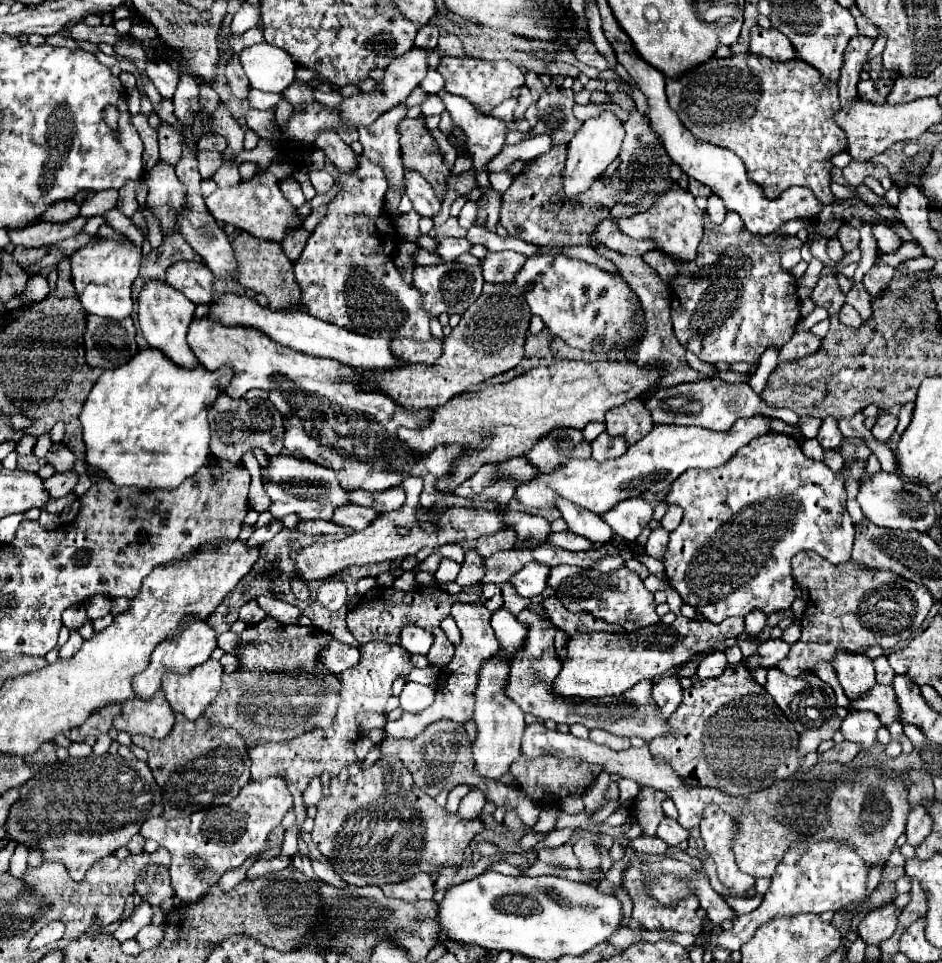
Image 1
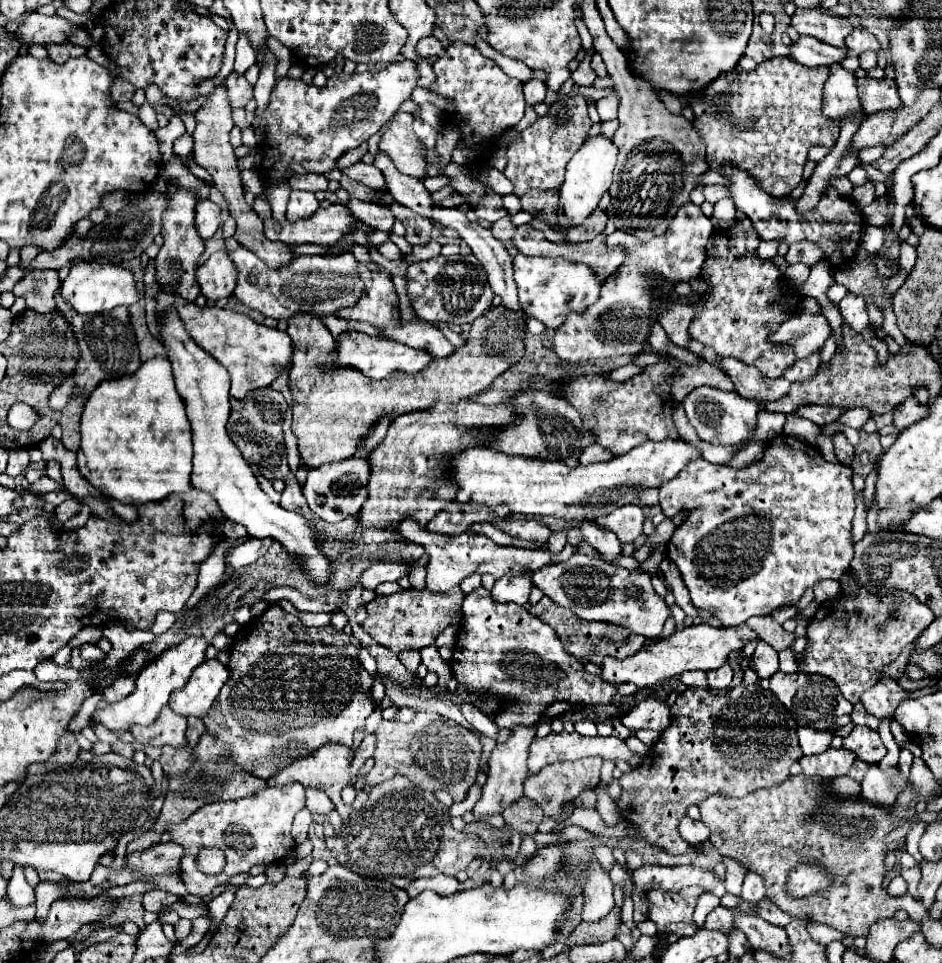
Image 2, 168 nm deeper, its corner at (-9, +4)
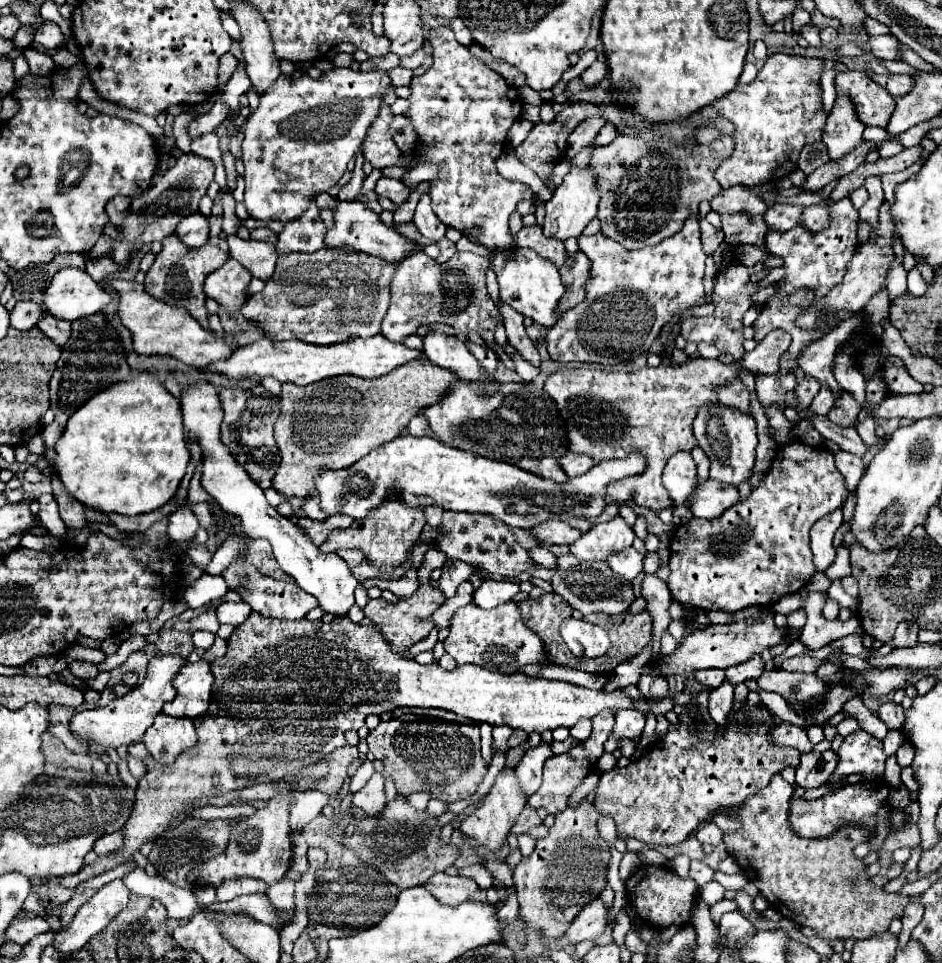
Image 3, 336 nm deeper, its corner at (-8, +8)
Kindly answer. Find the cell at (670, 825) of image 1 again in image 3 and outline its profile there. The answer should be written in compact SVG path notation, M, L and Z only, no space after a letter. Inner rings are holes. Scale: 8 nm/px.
M706 822L706 824L702 824L702 826L696 830L696 838L698 838L702 844L718 846L718 844L722 842L722 830L718 830L718 826L714 826L712 822Z

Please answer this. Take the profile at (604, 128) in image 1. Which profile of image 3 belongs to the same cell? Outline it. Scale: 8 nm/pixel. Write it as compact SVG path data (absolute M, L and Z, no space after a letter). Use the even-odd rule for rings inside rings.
M586 166L586 168L572 168L562 186L558 186L552 194L552 198L546 202L546 216L544 216L544 224L542 230L548 238L556 238L556 240L568 240L572 236L580 236L582 230L592 222L592 218L596 216L598 210L598 190L594 190L594 172Z

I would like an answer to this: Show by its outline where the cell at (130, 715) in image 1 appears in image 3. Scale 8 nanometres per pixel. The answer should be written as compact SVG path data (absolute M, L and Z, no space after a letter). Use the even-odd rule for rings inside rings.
M158 714L154 724L146 730L144 740L152 758L162 764L174 764L176 756L196 744L196 730L188 718L170 718Z

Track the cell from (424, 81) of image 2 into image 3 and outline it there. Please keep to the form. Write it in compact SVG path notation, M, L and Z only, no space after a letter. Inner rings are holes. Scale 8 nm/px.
M400 66L388 70L386 74L388 74L390 84L392 84L394 88L398 88L398 86L410 86L410 82L412 82L412 72L406 70L406 68L400 68Z

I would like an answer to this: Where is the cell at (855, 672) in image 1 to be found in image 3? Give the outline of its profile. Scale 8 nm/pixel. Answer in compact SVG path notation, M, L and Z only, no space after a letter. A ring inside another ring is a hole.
M886 702L886 704L880 706L880 720L888 726L888 730L902 730L904 708L894 704L894 702Z

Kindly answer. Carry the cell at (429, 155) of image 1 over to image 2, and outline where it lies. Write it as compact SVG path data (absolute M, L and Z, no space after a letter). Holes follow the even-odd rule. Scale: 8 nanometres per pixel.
M395 114L393 124L381 136L379 150L387 152L403 174L419 180L427 178L427 158L421 154L425 144L413 132L413 114Z

